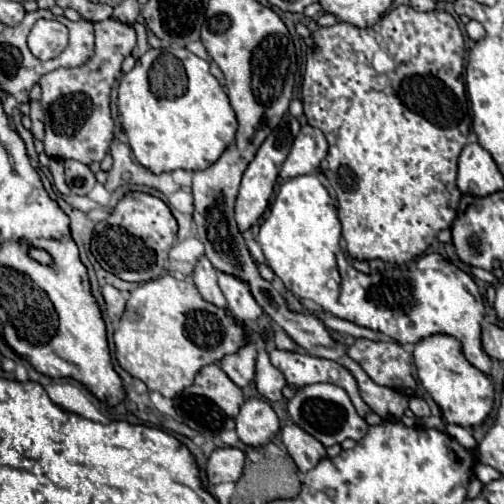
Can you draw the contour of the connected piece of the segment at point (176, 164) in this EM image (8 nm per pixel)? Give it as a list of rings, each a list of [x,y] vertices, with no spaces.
[[[171,47],[171,51],[163,53],[159,49],[147,51],[137,65],[121,77],[119,113],[135,161],[153,173],[207,169],[229,147],[237,131],[229,97],[209,73],[209,63],[185,47]]]

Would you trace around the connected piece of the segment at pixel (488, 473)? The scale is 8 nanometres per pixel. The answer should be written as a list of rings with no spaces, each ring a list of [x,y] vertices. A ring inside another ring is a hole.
[[[477,463],[475,465],[475,477],[481,481],[481,483],[491,483],[493,479],[499,479],[499,471],[495,471],[493,467],[487,467],[483,463]]]

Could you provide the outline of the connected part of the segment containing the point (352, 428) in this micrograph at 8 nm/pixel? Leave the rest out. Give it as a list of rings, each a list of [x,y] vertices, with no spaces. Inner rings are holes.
[[[315,383],[315,385],[305,385],[305,387],[297,389],[295,397],[289,399],[287,413],[297,427],[301,427],[305,433],[313,435],[325,447],[331,447],[335,443],[343,443],[345,439],[359,441],[369,431],[367,421],[357,415],[349,395],[341,387],[331,385],[331,383]]]

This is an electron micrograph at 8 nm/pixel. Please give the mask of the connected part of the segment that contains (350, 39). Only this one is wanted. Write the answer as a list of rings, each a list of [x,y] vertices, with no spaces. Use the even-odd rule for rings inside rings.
[[[399,5],[399,7],[391,9],[389,13],[385,13],[369,29],[357,29],[357,27],[347,25],[347,23],[335,23],[333,27],[317,29],[311,35],[311,39],[313,39],[313,47],[307,49],[307,63],[305,63],[301,99],[303,99],[305,117],[307,117],[309,125],[321,129],[327,143],[329,143],[329,153],[321,161],[321,169],[327,175],[327,179],[329,179],[329,183],[335,189],[337,199],[339,199],[339,211],[337,213],[339,213],[339,221],[343,225],[343,239],[345,239],[345,245],[347,245],[347,253],[355,259],[359,259],[359,261],[363,261],[363,259],[383,259],[383,261],[391,261],[391,263],[405,263],[405,261],[417,257],[419,253],[423,253],[431,245],[431,241],[437,237],[439,231],[449,229],[453,225],[455,215],[457,215],[457,205],[459,205],[459,199],[461,199],[461,193],[455,185],[457,159],[459,159],[461,149],[467,143],[467,133],[469,133],[471,119],[469,119],[469,107],[467,107],[467,97],[465,97],[465,85],[461,81],[465,43],[463,43],[463,35],[459,31],[459,25],[445,11],[419,13],[409,5]],[[381,45],[387,47],[389,53],[397,61],[397,71],[391,73],[391,75],[385,75],[385,77],[379,77],[373,71],[373,67],[369,65],[371,53]]]

